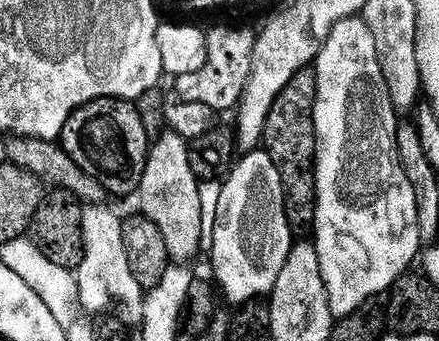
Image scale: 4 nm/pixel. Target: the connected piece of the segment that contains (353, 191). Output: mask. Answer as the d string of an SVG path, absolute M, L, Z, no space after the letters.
M353 17L351 19L343 19L338 21L338 25L334 25L334 29L330 33L330 37L324 42L324 48L320 50L320 55L317 57L314 64L314 70L316 72L316 221L314 224L314 242L316 245L316 252L318 253L318 261L322 265L322 281L326 285L326 293L328 294L328 300L330 301L330 309L333 316L337 320L345 319L350 313L354 313L357 309L366 302L370 297L375 295L384 295L392 290L392 286L398 282L403 276L409 274L412 262L417 262L418 256L422 251L422 244L419 239L418 229L418 207L415 204L414 188L410 185L409 178L406 177L406 172L402 165L399 163L398 145L396 144L396 130L398 126L398 112L396 106L390 101L390 89L386 89L386 77L382 77L382 65L378 65L378 53L374 49L374 37L370 33L370 29L366 29L363 18Z

